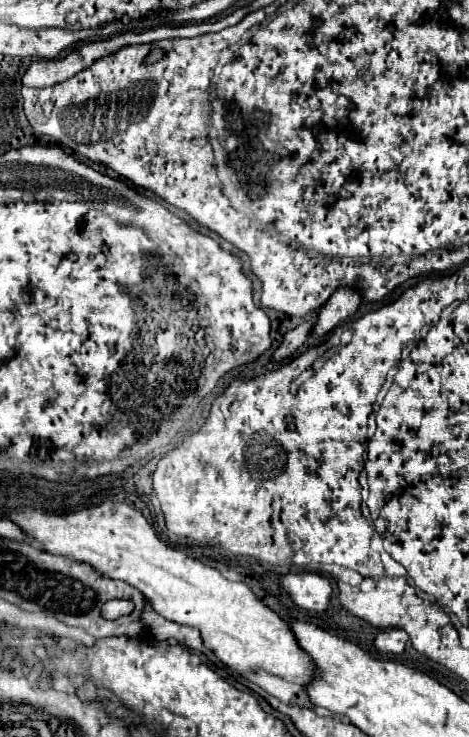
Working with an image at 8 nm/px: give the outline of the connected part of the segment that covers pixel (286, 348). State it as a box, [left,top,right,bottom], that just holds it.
[275,320,313,360]

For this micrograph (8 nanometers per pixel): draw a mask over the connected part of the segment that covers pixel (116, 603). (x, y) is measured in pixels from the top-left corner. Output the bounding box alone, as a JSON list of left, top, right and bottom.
[103,600,133,620]

